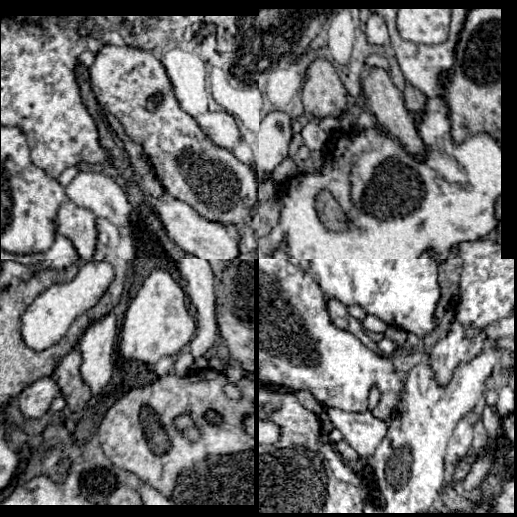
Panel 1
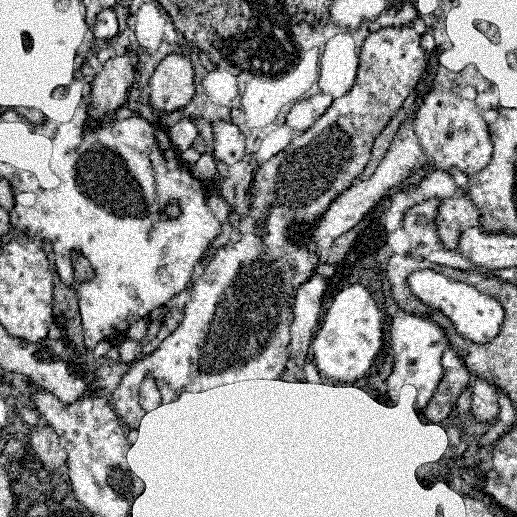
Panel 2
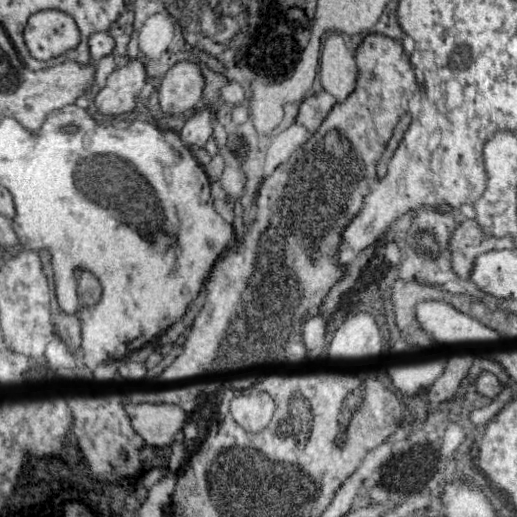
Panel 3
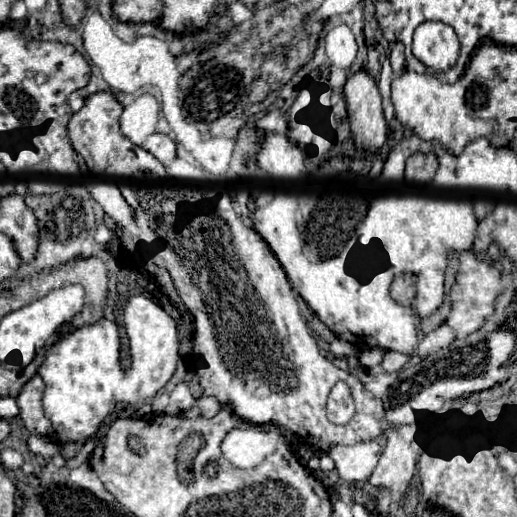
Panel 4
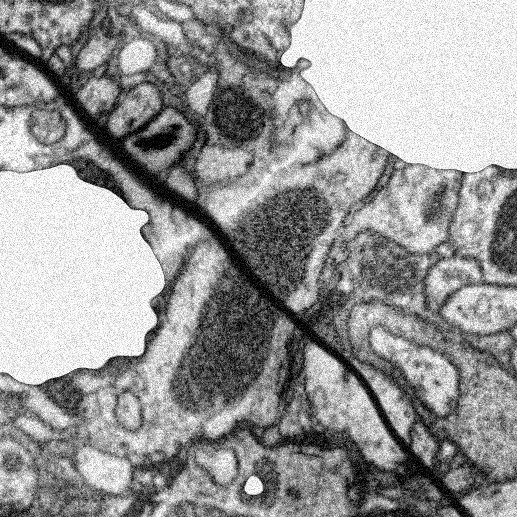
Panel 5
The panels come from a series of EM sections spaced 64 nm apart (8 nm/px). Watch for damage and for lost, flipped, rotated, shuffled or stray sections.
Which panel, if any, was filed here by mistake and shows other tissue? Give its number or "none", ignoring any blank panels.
none

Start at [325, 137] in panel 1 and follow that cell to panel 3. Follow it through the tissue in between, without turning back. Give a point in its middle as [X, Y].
[198, 130]

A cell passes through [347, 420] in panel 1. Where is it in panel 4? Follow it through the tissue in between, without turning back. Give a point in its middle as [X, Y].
[358, 463]

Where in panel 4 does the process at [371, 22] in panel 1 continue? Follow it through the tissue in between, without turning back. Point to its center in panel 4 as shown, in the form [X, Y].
[397, 56]

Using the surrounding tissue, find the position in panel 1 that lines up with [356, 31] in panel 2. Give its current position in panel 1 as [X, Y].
[167, 51]

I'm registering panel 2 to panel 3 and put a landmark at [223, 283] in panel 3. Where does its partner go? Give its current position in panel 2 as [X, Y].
[212, 263]

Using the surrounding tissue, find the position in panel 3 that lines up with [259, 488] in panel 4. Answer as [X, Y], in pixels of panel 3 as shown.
[244, 453]

